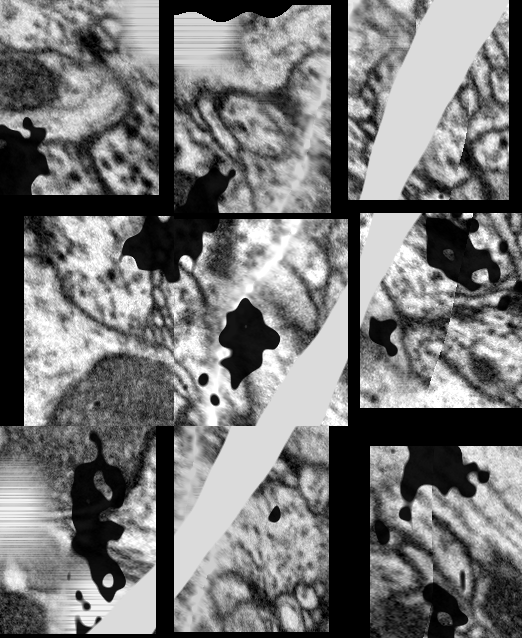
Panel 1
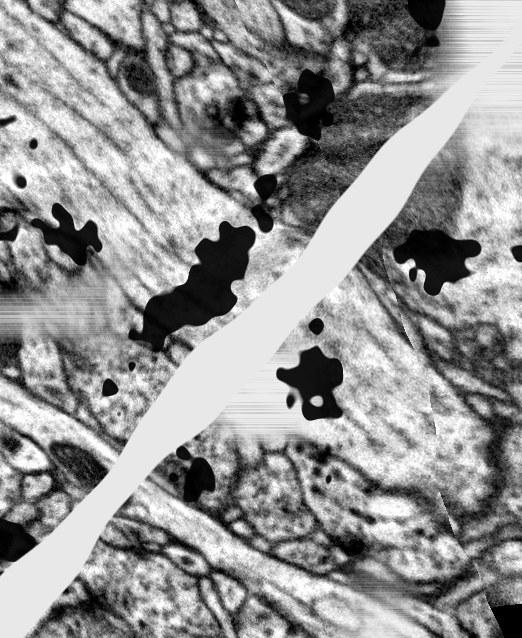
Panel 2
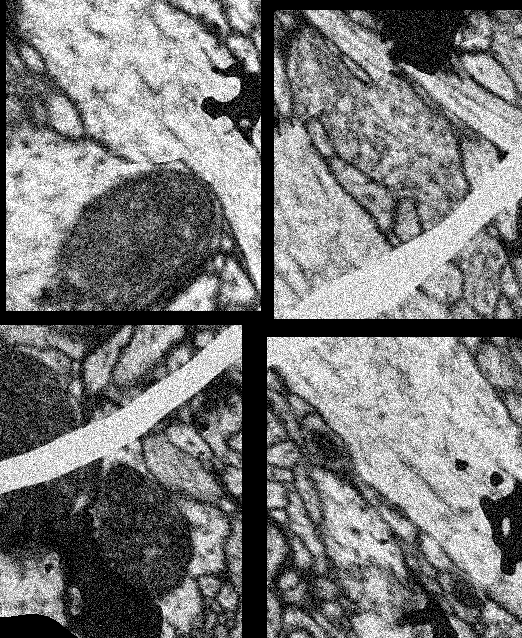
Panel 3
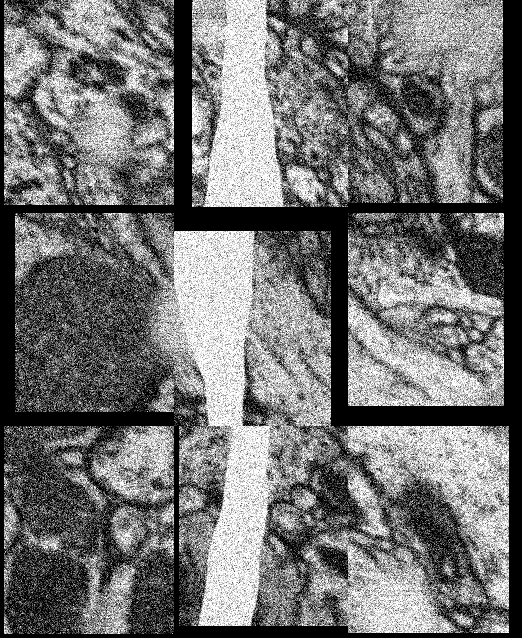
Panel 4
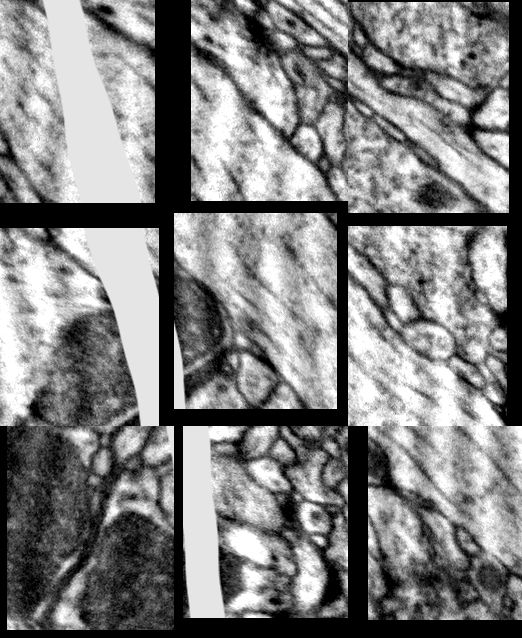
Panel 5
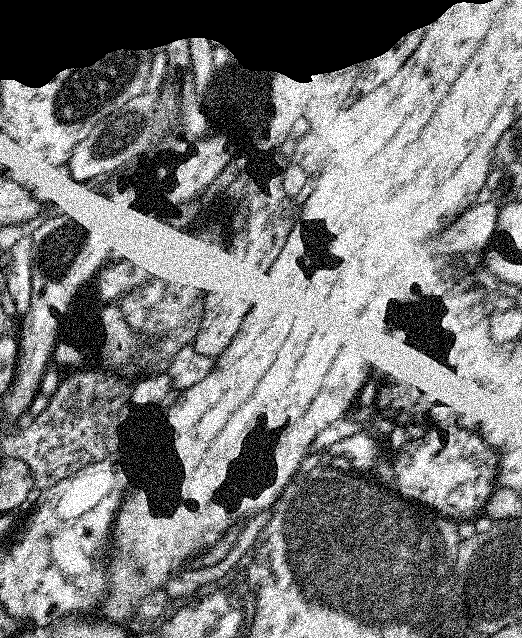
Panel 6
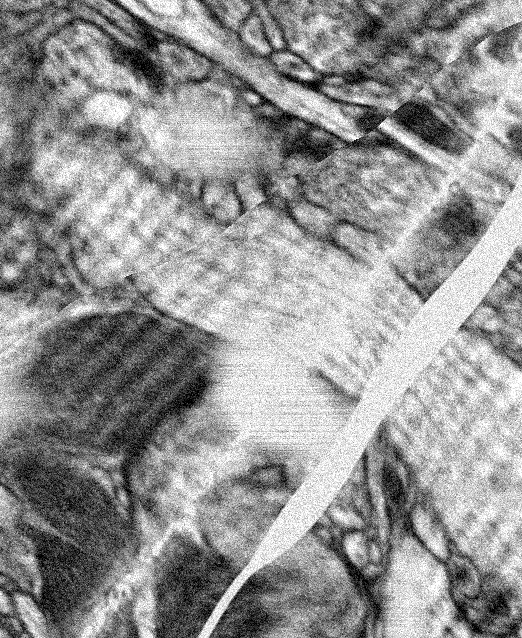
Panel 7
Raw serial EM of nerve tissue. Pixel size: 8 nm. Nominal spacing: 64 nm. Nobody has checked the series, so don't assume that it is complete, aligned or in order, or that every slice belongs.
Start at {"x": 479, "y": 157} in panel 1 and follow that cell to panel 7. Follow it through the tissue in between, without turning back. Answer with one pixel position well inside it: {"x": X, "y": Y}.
{"x": 355, "y": 94}

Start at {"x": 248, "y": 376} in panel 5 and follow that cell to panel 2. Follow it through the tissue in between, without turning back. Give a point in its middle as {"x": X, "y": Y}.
{"x": 239, "y": 177}

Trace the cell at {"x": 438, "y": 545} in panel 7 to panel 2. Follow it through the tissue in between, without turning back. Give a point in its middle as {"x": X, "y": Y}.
{"x": 89, "y": 39}

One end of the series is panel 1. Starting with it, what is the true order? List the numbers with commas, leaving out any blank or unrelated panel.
1, 4, 6, 7, 2, 3, 5

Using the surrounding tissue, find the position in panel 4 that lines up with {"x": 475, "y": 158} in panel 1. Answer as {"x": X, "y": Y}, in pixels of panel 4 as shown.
{"x": 389, "y": 70}

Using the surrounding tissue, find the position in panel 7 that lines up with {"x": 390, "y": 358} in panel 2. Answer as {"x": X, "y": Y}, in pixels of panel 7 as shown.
{"x": 105, "y": 269}

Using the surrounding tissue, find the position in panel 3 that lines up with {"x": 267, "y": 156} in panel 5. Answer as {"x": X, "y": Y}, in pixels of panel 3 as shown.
{"x": 204, "y": 54}

